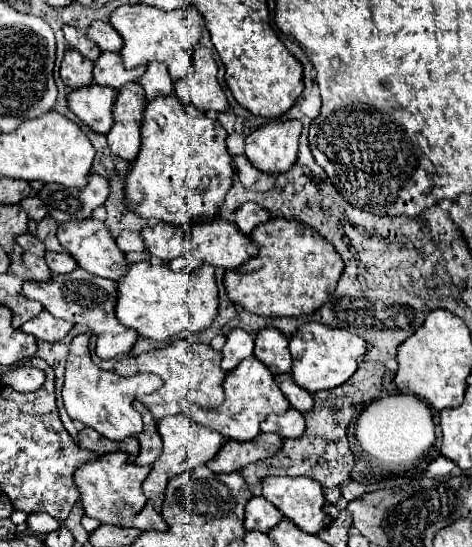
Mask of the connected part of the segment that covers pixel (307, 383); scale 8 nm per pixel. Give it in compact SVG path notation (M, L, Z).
M307 323L295 333L295 337L291 337L289 349L293 355L291 373L295 383L311 393L317 393L343 385L357 371L357 363L367 351L367 343L359 335L353 335L343 329L331 329L323 323Z

